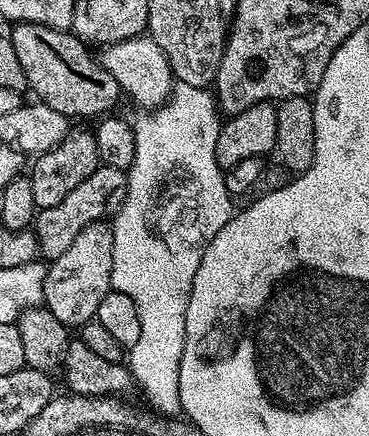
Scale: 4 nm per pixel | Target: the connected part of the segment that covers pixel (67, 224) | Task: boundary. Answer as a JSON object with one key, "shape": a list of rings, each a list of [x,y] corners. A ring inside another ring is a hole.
{"shape":[[[100,163],[99,168],[93,170],[93,174],[89,174],[89,178],[85,178],[85,182],[81,182],[81,186],[69,190],[69,194],[65,194],[65,198],[61,198],[61,202],[57,202],[57,206],[38,209],[33,231],[39,243],[39,256],[47,262],[61,258],[61,254],[65,254],[65,250],[69,250],[73,238],[77,238],[77,234],[81,234],[81,230],[85,230],[85,226],[98,224],[114,217],[125,202],[126,193],[126,171],[117,166]]]}

